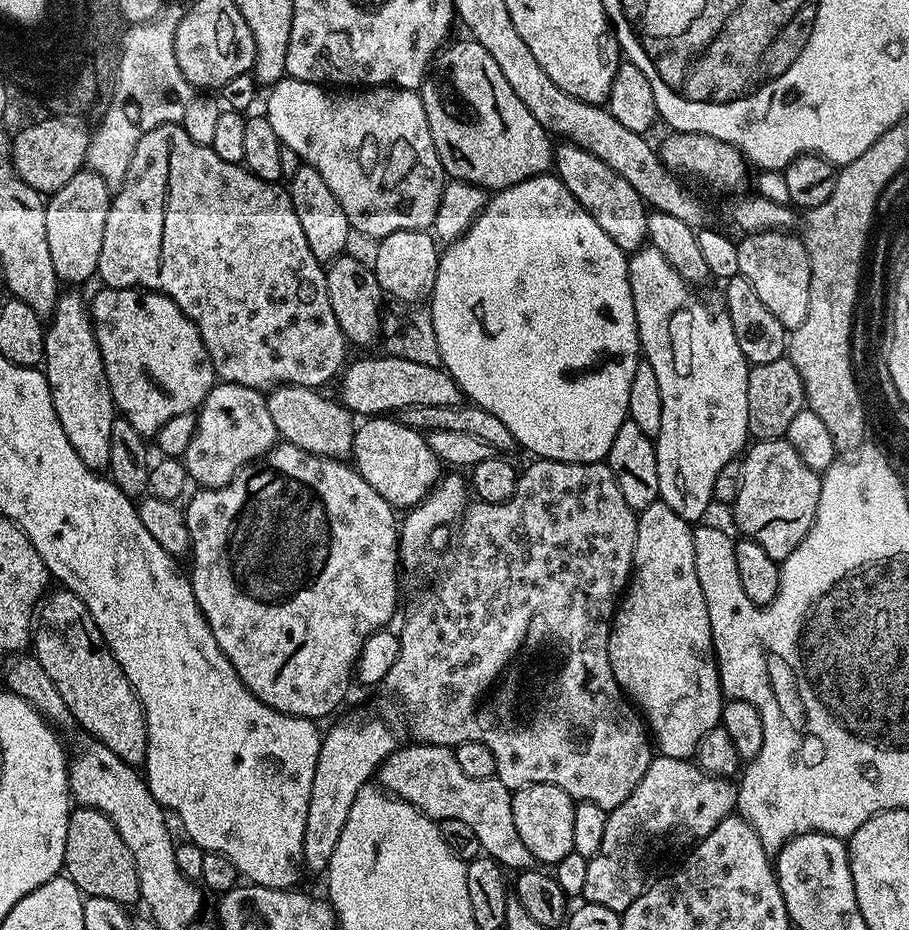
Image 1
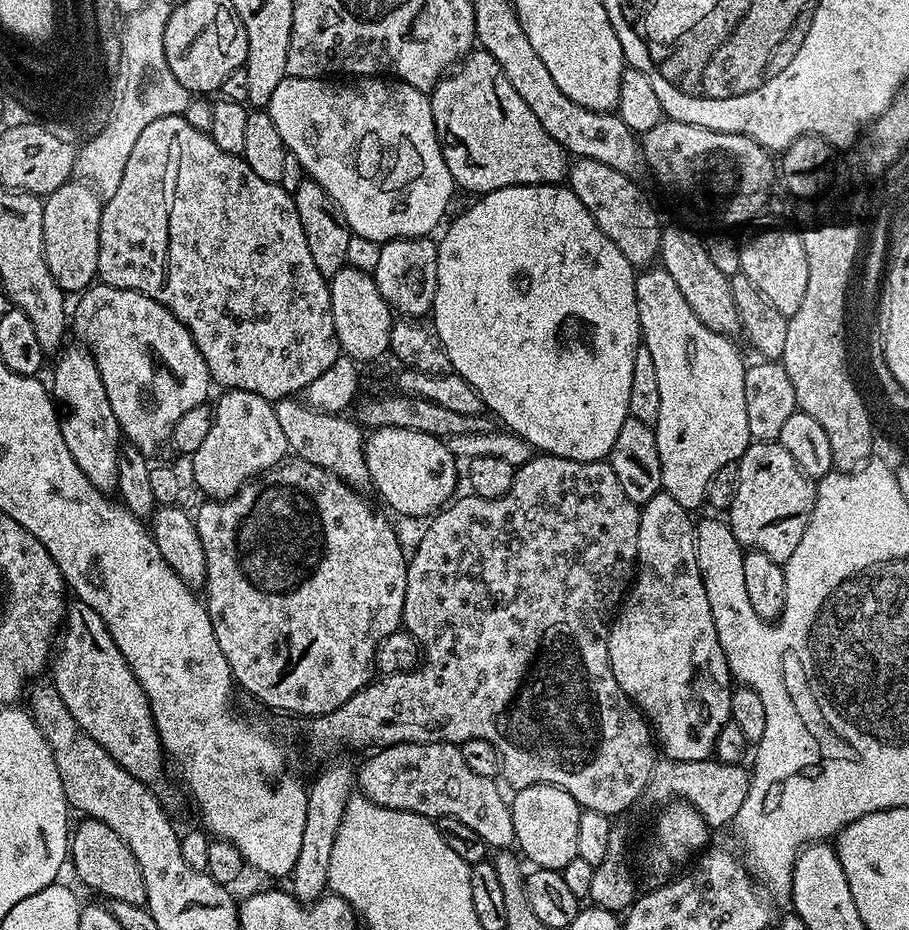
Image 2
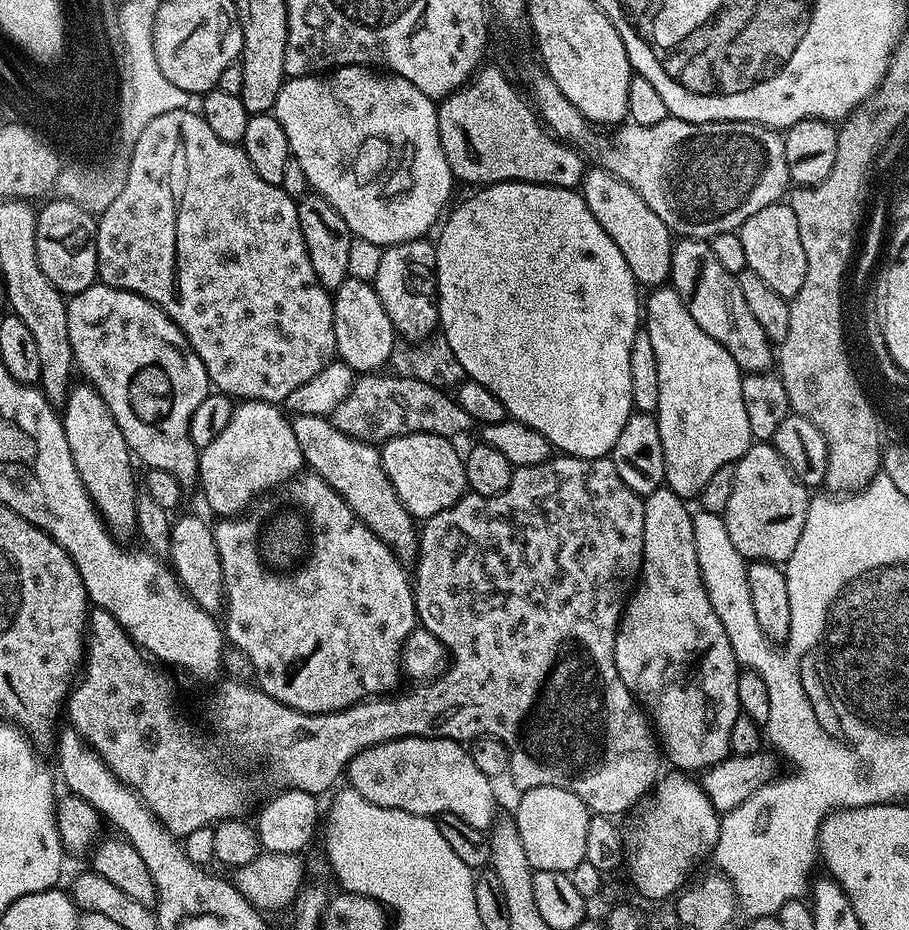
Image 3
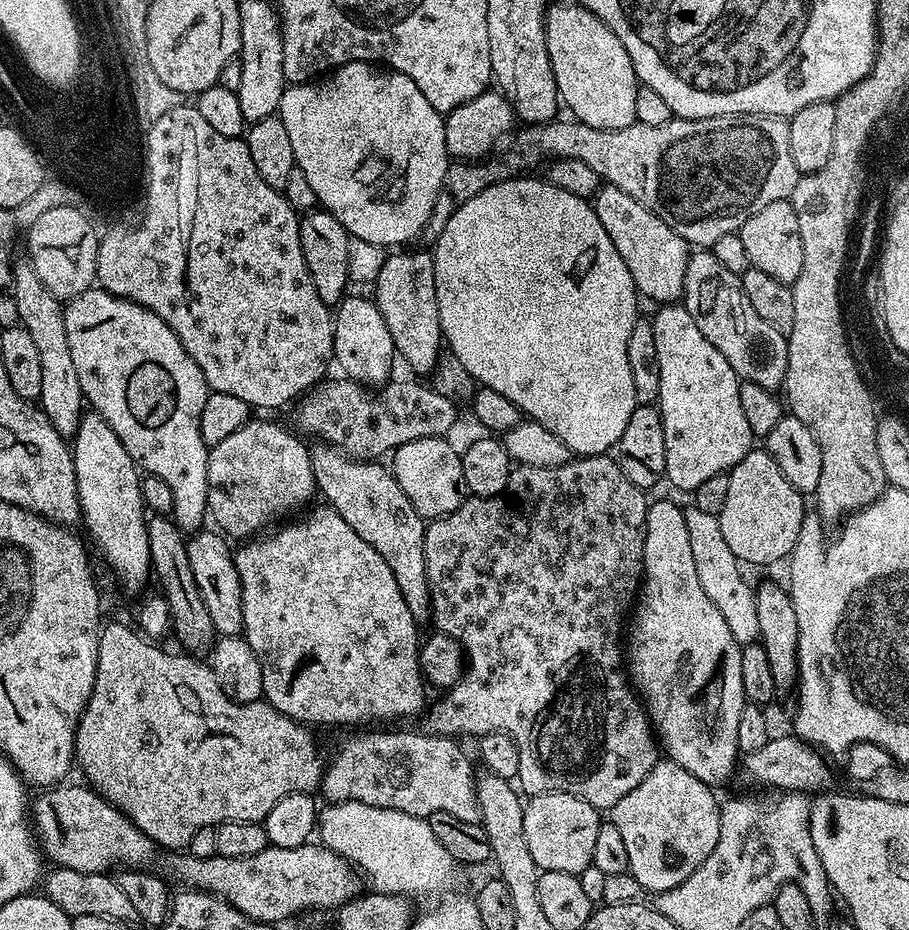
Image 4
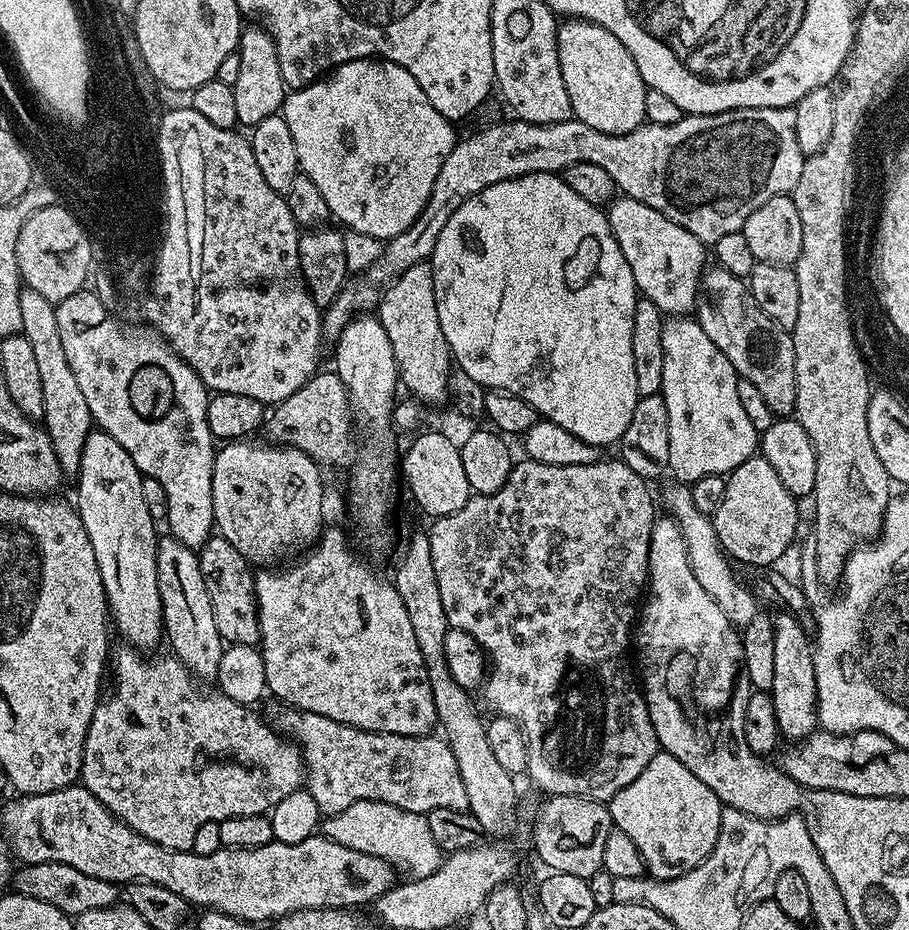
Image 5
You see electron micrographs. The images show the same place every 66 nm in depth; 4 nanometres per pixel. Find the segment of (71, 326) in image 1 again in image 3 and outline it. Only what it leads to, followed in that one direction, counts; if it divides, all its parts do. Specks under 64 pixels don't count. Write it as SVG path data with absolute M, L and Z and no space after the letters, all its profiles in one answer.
M76 382L68 389L68 398L62 405L62 419L74 466L78 466L78 478L82 478L82 486L86 486L86 494L108 525L108 531L117 538L133 535L136 532L138 495L132 474L134 457L126 438L122 438L122 430L118 430L118 422L114 422L114 414L110 414L106 402L102 402L98 390L94 390L91 384Z

